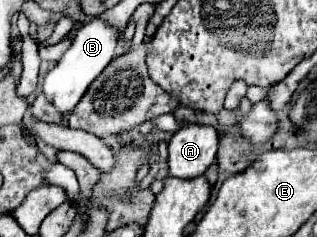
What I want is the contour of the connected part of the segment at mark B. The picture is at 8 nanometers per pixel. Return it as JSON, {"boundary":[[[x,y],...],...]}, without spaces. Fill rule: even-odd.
{"boundary":[[[90,20],[86,22],[80,30],[76,30],[76,34],[72,36],[72,44],[70,48],[64,52],[64,56],[56,62],[56,66],[44,76],[42,82],[42,92],[48,98],[50,104],[56,106],[58,112],[62,112],[62,124],[66,124],[68,114],[74,110],[74,106],[80,102],[80,98],[84,96],[84,92],[88,90],[88,86],[98,78],[98,74],[108,66],[108,62],[114,58],[116,54],[116,38],[118,32],[102,22],[102,20]]]}

